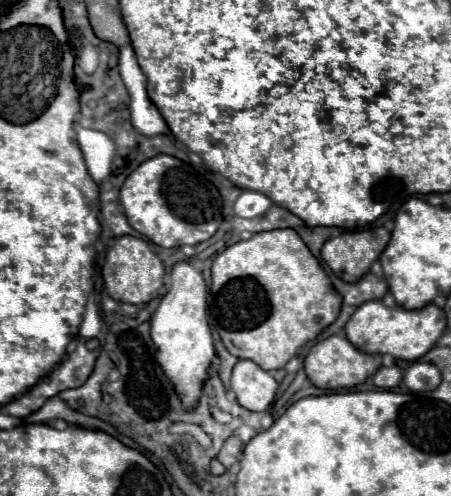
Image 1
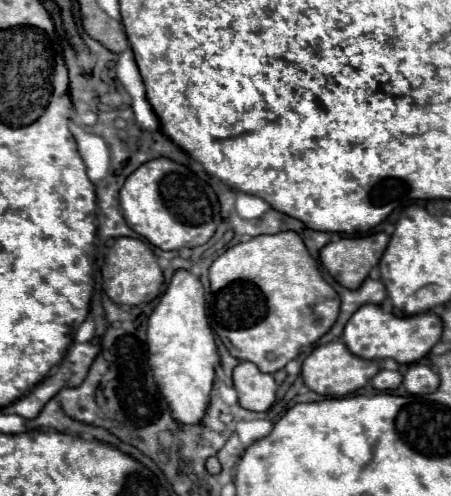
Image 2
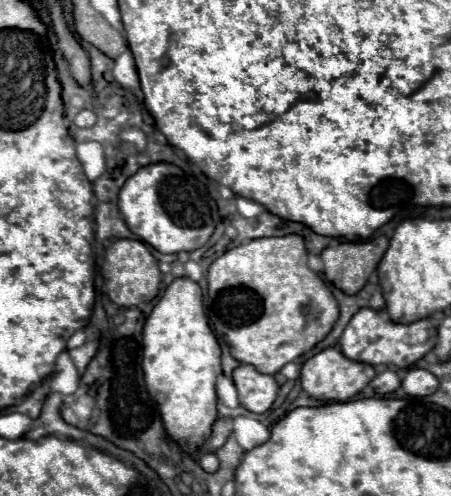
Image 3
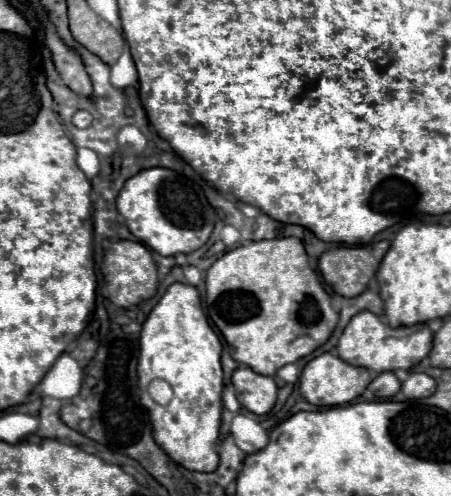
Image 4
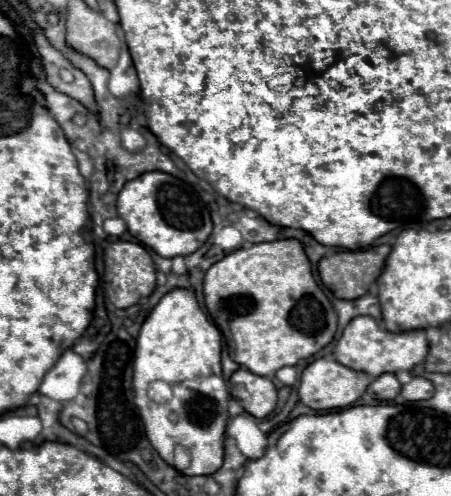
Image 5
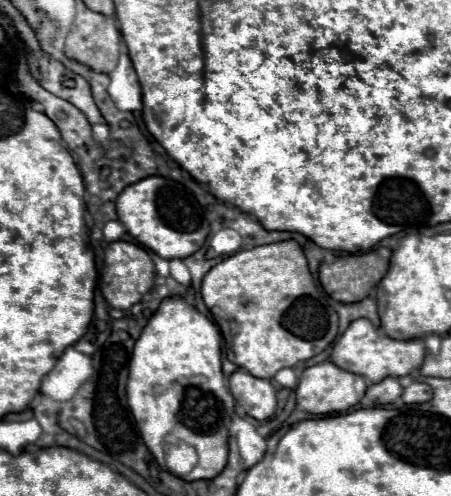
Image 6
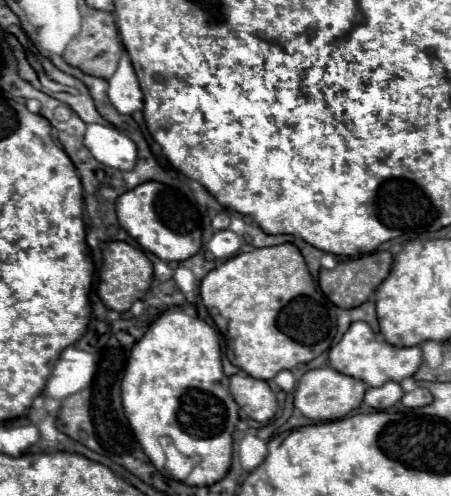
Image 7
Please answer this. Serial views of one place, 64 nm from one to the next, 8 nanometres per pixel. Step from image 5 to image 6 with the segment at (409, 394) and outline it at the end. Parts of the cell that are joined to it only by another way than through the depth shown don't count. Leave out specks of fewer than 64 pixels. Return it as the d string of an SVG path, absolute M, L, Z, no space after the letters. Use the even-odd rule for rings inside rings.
M412 382L408 388L404 388L402 400L406 404L428 402L428 400L432 400L432 388L428 384L424 384L424 382Z

